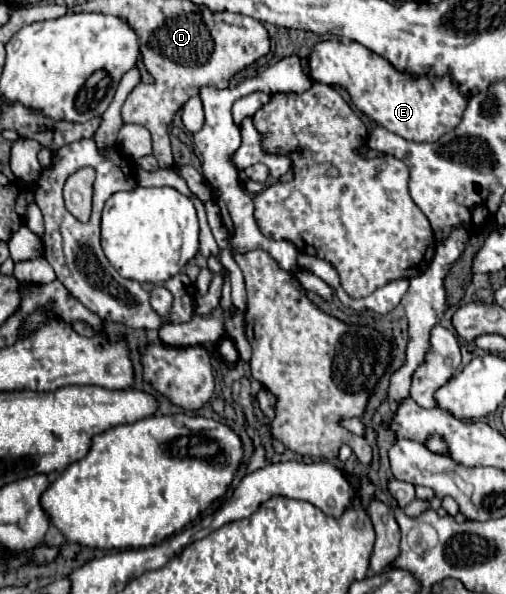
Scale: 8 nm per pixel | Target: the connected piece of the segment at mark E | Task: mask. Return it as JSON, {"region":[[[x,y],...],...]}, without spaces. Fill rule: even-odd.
{"region":[[[335,39],[315,43],[309,55],[309,77],[317,83],[339,85],[351,95],[353,105],[361,113],[409,141],[437,141],[457,127],[467,107],[467,99],[455,89],[451,77],[441,77],[441,81],[411,81],[411,77],[395,73],[389,61],[355,41],[349,45]]]}

